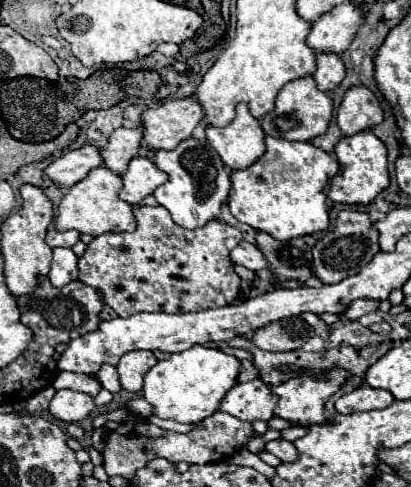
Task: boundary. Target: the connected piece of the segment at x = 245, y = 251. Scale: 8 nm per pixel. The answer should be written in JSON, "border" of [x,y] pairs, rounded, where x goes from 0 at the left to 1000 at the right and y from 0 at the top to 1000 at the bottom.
{"border":[[[586,495],[562,515],[562,532],[567,532],[567,540],[591,544],[591,548],[601,548],[611,556],[630,556],[630,552],[650,548],[650,532],[640,528],[640,520],[616,499],[601,499],[601,495]]]}

